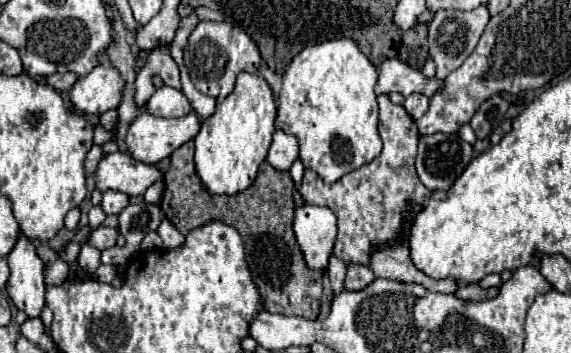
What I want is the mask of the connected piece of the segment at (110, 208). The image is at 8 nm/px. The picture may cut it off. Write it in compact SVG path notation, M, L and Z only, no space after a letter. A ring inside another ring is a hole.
M105 191L103 193L103 201L101 201L101 207L107 215L119 215L125 207L129 205L129 197L121 191Z

